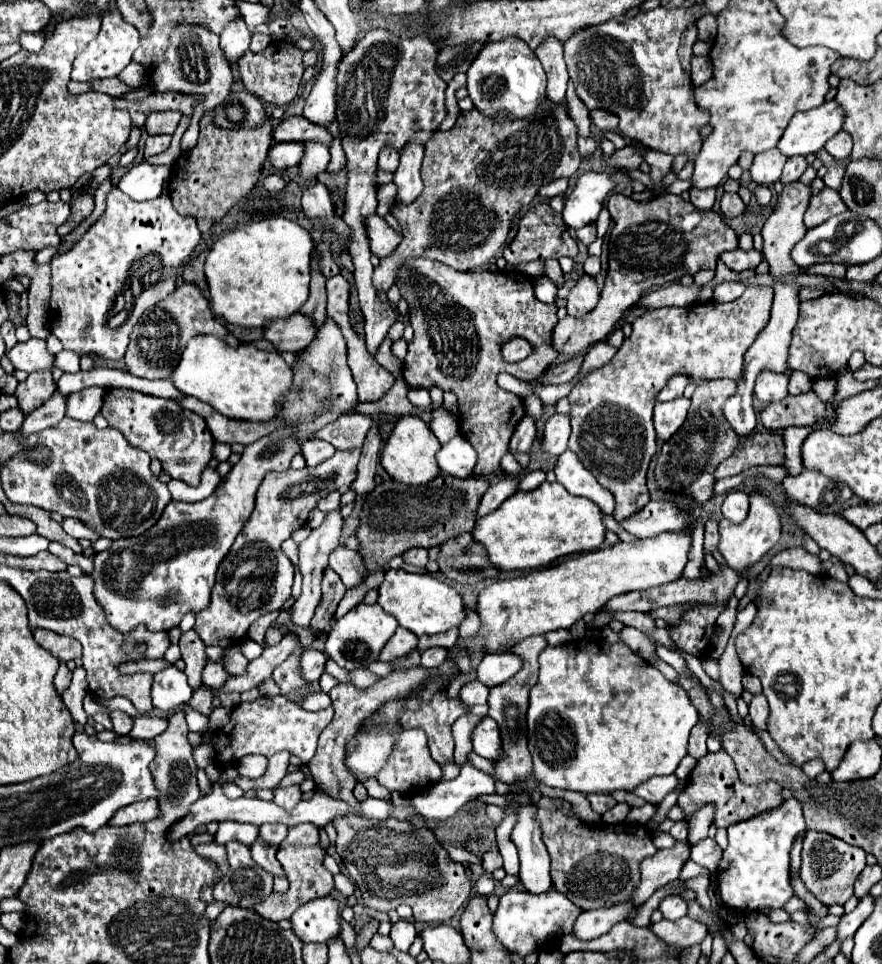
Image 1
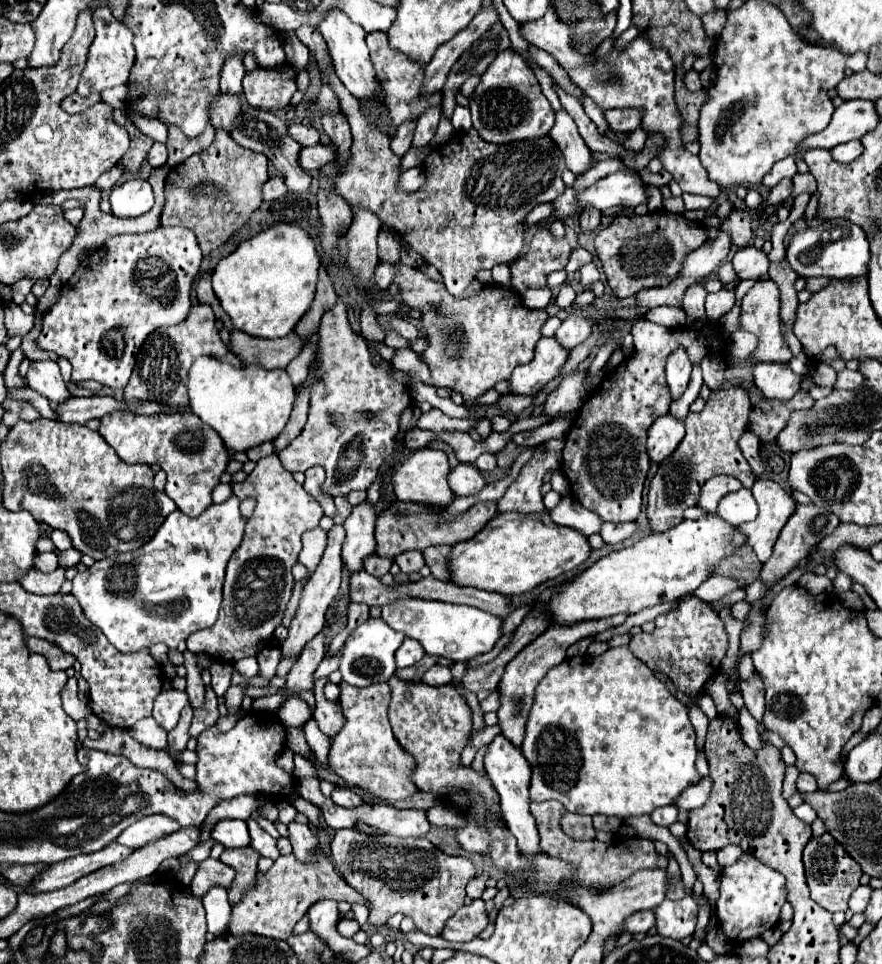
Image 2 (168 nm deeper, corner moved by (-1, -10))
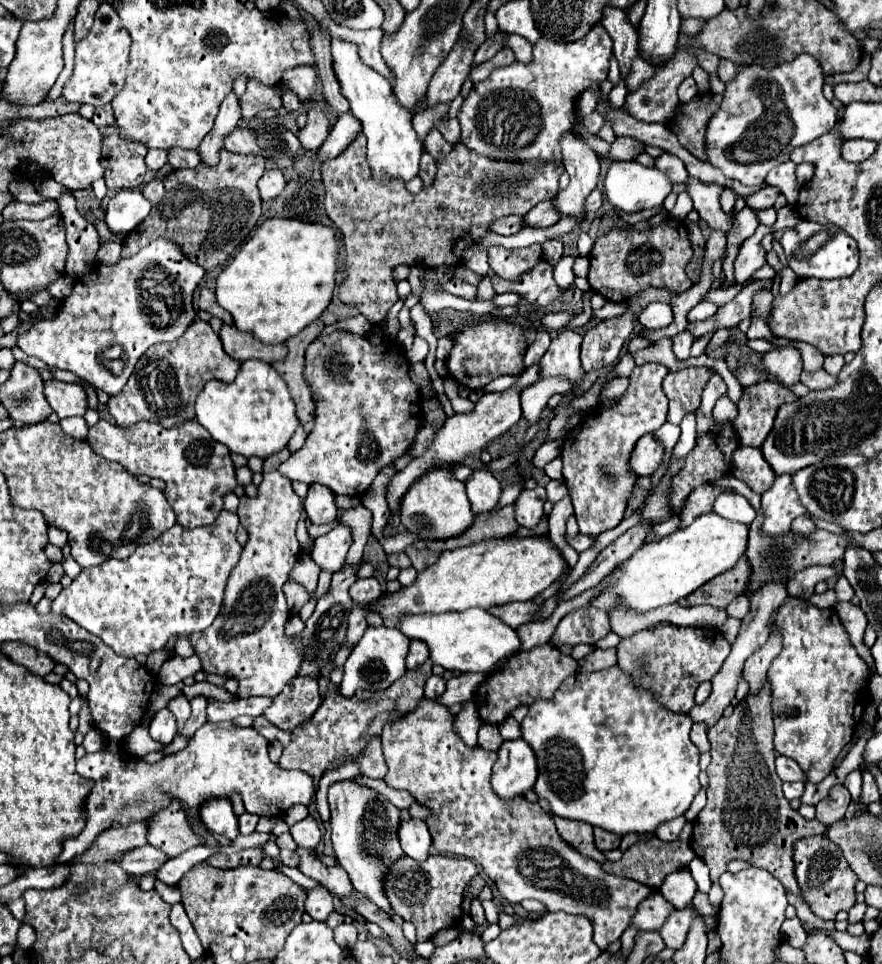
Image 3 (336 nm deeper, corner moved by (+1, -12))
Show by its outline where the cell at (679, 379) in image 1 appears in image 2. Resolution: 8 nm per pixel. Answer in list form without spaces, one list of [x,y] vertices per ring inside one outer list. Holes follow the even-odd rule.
[[[682,348],[674,350],[666,364],[666,380],[668,380],[672,400],[678,400],[688,388],[690,372],[692,372],[692,364],[688,360],[688,354]]]

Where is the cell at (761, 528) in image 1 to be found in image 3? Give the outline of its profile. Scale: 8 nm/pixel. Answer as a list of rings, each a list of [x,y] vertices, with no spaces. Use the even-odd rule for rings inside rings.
[[[784,474],[778,476],[768,492],[762,494],[762,510],[764,510],[764,532],[766,534],[780,534],[786,532],[794,518],[804,516],[806,510],[802,508],[798,494],[792,486],[792,476]]]

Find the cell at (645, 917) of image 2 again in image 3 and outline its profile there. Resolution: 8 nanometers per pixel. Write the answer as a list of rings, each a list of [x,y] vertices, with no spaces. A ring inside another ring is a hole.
[[[652,892],[638,906],[638,912],[632,918],[632,924],[638,926],[640,930],[660,930],[672,910],[676,910],[676,908],[660,892]]]

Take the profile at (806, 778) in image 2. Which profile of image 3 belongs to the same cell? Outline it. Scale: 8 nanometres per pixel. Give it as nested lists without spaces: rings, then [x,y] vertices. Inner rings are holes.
[[[788,782],[788,784],[784,784],[784,796],[788,800],[800,798],[802,792],[804,792],[804,782]]]

